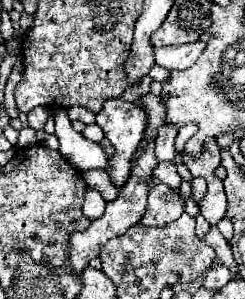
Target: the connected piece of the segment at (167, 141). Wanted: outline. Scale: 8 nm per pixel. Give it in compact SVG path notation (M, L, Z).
M165 126L165 128L163 128L163 134L157 134L157 140L155 140L155 156L157 156L159 160L173 160L173 162L177 164L179 174L181 174L185 180L191 180L189 170L185 170L185 164L181 162L181 156L177 156L177 152L175 152L175 148L173 148L175 136L177 136L177 128L175 128L175 126Z

